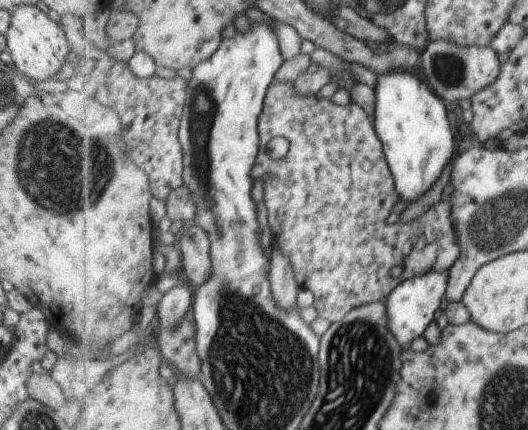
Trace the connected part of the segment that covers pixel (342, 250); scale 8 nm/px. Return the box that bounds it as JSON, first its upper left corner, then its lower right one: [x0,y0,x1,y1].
[252,80,460,324]

